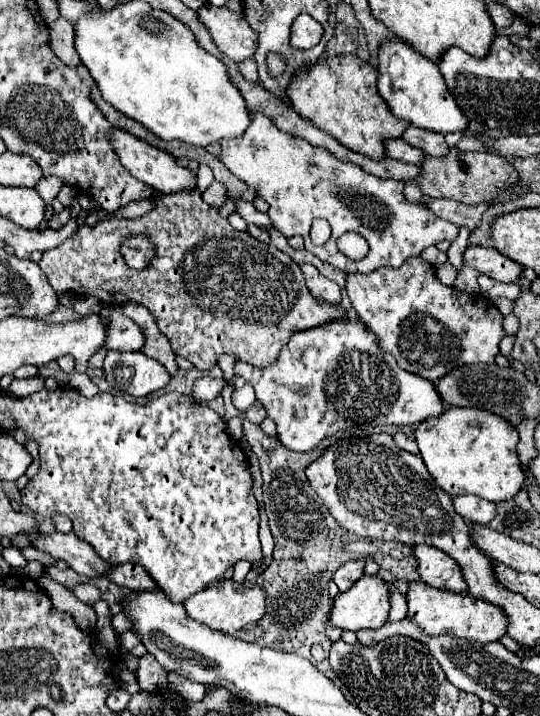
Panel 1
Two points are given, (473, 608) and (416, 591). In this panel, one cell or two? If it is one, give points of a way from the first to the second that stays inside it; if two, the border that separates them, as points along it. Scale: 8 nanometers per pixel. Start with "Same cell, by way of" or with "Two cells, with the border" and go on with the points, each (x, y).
Same cell, by way of (442, 609)

